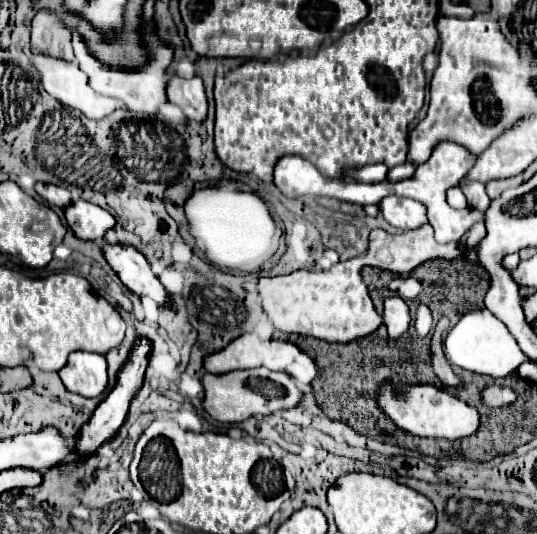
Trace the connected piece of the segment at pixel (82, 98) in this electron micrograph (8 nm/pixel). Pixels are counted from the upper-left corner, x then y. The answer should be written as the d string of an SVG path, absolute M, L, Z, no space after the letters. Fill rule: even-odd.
M34 56L34 66L38 68L38 72L42 74L42 84L44 90L56 98L58 102L62 102L64 106L76 108L80 112L84 112L88 118L92 120L102 120L108 114L112 114L114 110L124 110L124 102L118 98L108 98L108 96L100 96L96 92L92 92L88 86L84 86L84 78L86 74L78 68L76 62L62 62L62 60L54 60L54 58L46 58L46 56Z

